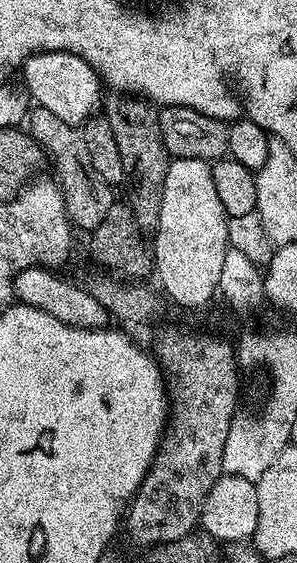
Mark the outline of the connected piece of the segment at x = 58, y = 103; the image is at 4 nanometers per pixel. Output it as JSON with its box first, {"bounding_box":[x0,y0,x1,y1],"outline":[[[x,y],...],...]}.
{"bounding_box":[22,51,102,128],"outline":[[[40,51],[29,57],[22,68],[23,86],[36,107],[45,107],[66,125],[79,128],[101,110],[102,80],[82,57],[69,51]]]}

